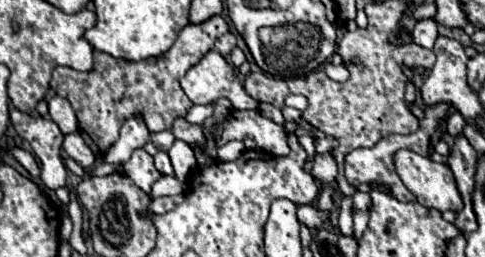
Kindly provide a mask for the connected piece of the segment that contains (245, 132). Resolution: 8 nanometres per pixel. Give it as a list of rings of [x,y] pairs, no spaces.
[[[231,109],[225,119],[221,119],[213,127],[213,139],[215,145],[221,147],[227,141],[243,141],[245,137],[251,137],[259,149],[271,153],[271,155],[289,155],[287,135],[285,129],[271,119],[263,117],[259,111],[239,111]]]

